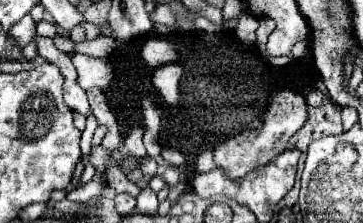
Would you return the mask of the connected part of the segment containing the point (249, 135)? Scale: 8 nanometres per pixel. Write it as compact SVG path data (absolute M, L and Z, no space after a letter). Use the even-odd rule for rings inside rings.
M290 89L280 91L268 111L264 113L264 125L262 129L246 129L242 135L232 137L230 141L222 141L214 147L214 163L216 167L222 167L228 179L242 179L246 173L254 171L258 165L266 165L276 155L280 155L286 149L288 139L306 123L306 99L300 93L294 93Z

